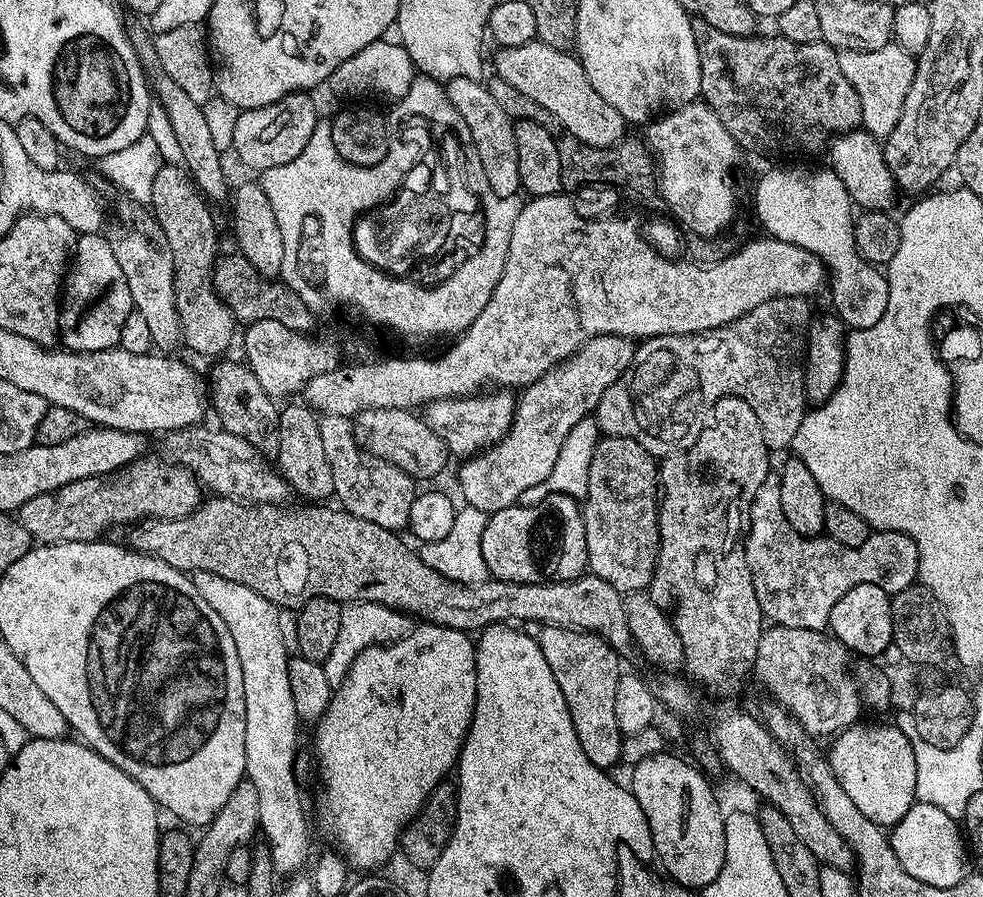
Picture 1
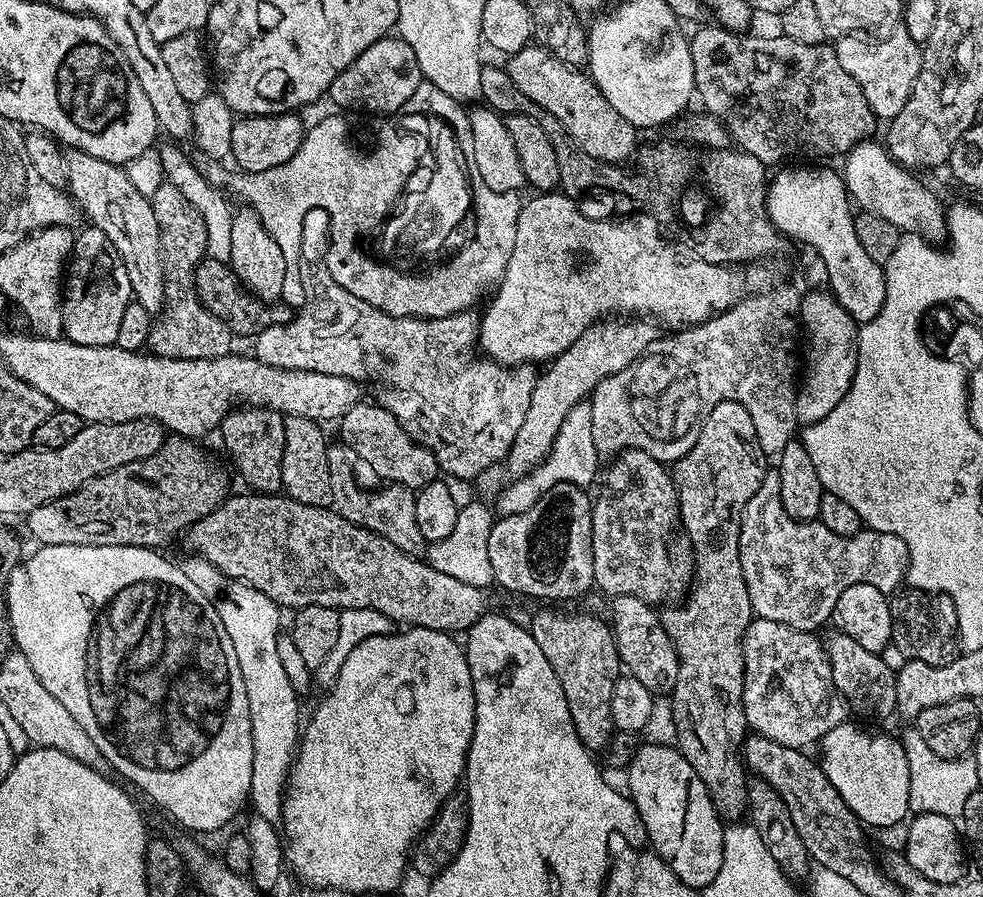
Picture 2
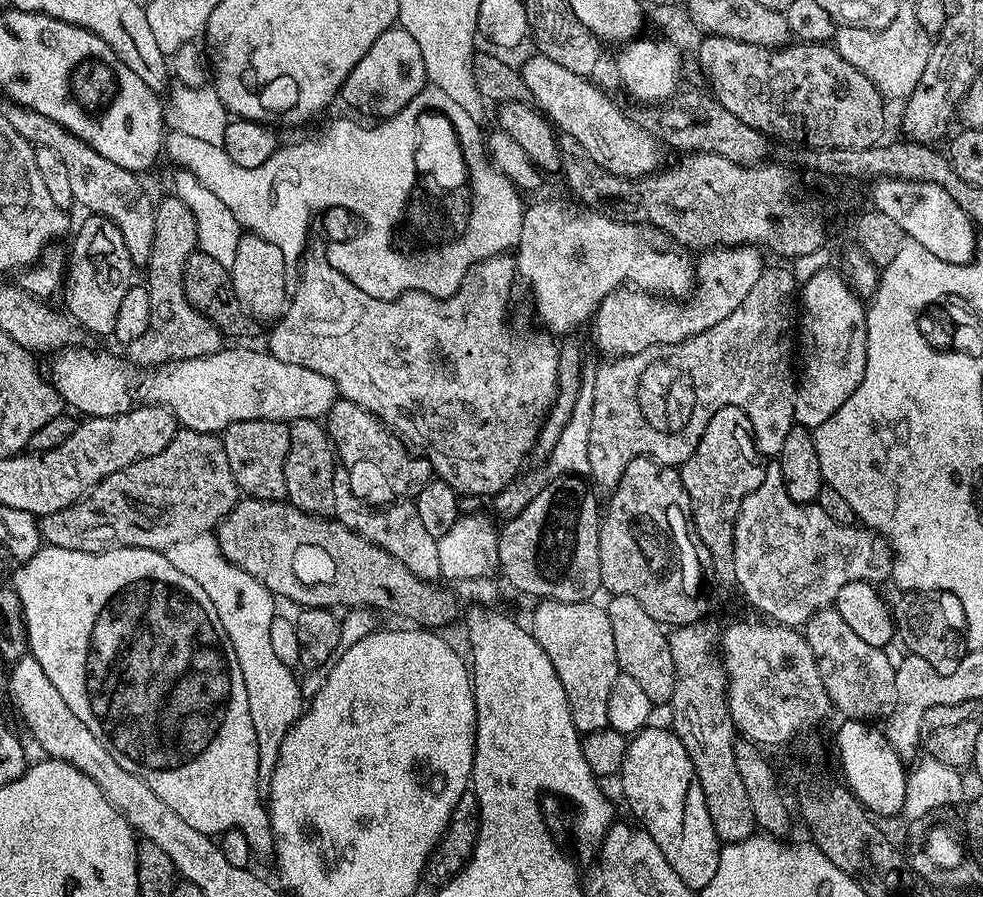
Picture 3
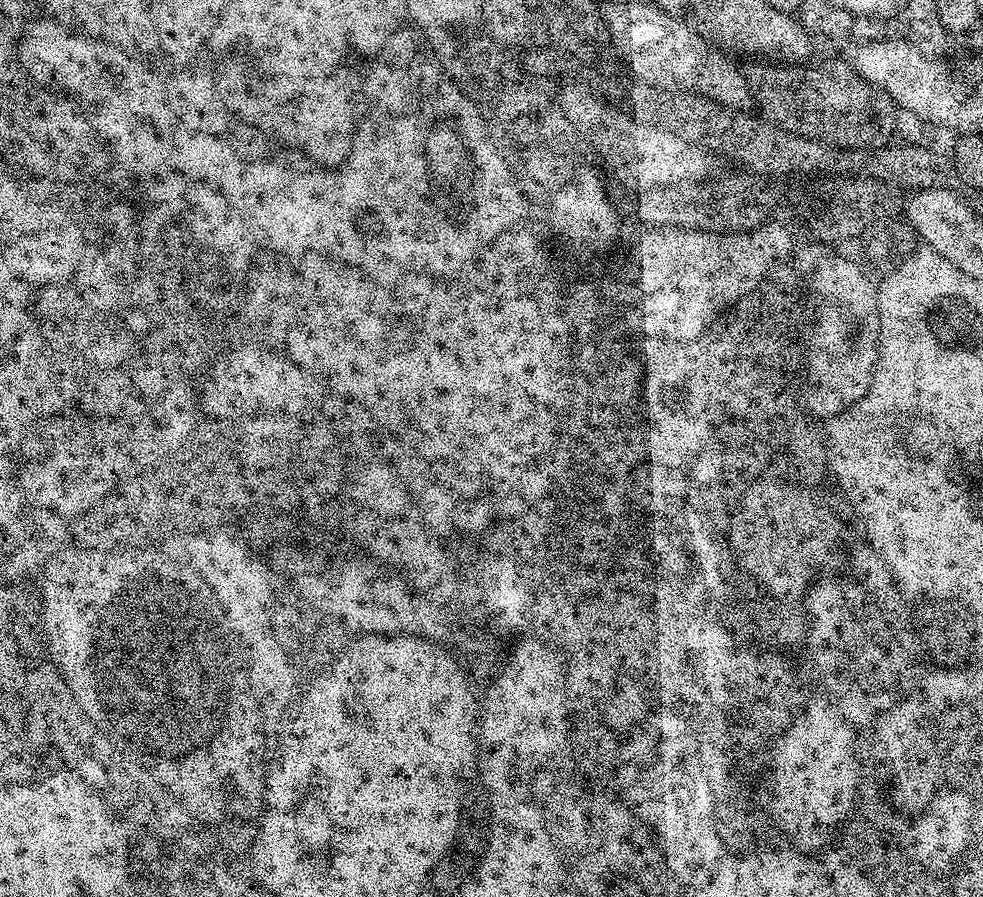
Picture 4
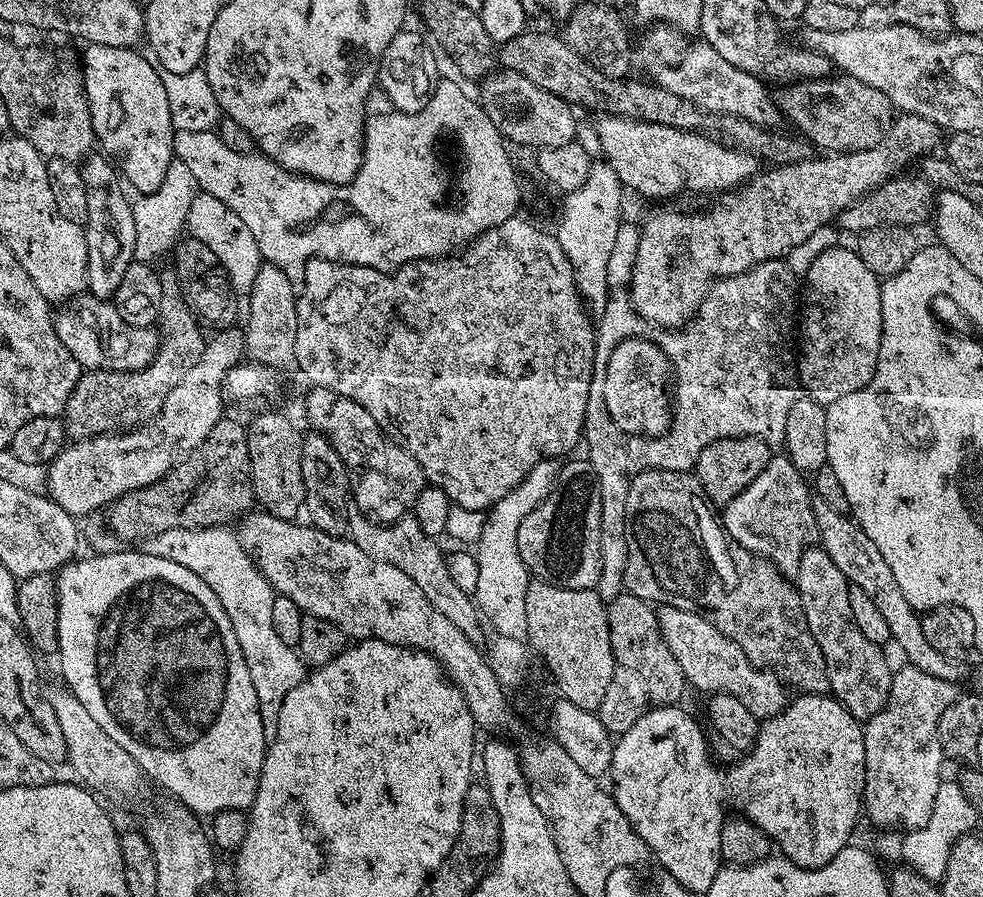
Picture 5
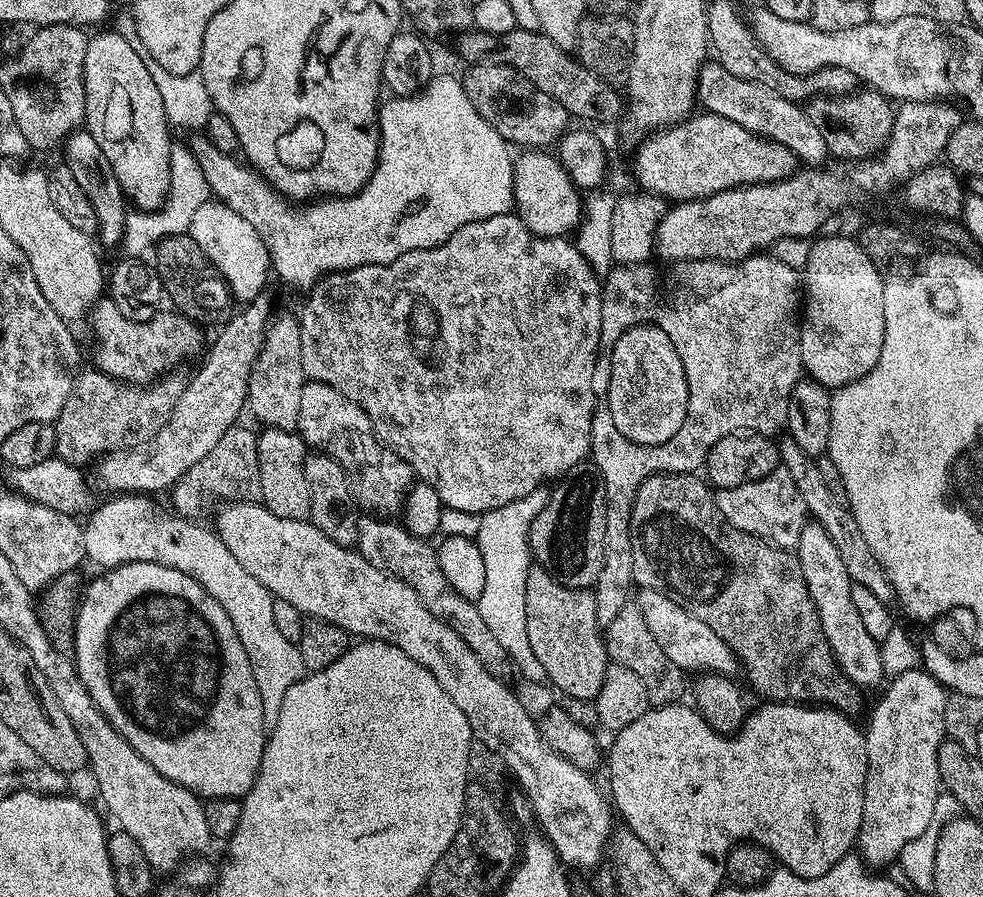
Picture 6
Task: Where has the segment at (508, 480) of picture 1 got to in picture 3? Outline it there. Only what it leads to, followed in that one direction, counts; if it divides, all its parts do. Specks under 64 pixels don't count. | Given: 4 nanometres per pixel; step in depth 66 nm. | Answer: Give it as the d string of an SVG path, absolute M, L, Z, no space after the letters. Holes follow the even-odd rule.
M740 244L736 248L713 248L705 251L704 256L694 264L694 291L687 298L665 298L654 296L650 292L641 292L639 288L625 286L617 288L596 308L596 315L590 321L592 340L596 343L595 351L604 358L633 356L655 344L677 344L688 340L691 336L710 330L710 326L718 326L722 318L734 314L738 306L742 306L742 298L750 294L754 282L763 274L766 261L765 253L751 244Z

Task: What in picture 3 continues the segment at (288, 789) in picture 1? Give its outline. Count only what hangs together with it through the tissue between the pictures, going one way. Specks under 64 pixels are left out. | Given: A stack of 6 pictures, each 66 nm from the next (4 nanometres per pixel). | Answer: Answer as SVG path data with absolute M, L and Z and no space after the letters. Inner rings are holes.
M215 535L195 536L186 538L186 542L174 542L174 546L166 549L170 566L182 570L189 578L194 578L202 590L206 590L206 598L214 602L214 610L218 610L218 618L222 618L222 630L226 630L226 638L230 638L230 646L234 646L234 654L238 654L238 666L242 670L242 682L246 682L246 699L250 701L250 719L254 722L254 734L258 738L258 774L261 781L267 782L272 777L274 766L278 762L278 752L282 750L282 742L286 734L296 724L302 711L300 681L293 669L282 664L281 659L274 654L270 643L270 622L278 615L277 597L272 595L258 578L246 574L234 562L230 562L222 554Z

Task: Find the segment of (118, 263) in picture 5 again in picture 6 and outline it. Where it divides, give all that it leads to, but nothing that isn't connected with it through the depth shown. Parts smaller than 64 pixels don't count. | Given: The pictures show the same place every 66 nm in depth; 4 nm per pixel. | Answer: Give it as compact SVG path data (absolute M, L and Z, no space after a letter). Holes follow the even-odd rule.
M77 130L70 133L62 145L63 152L63 163L68 165L70 174L74 174L78 186L82 186L86 198L90 198L90 206L94 206L96 236L99 243L101 245L104 243L108 248L114 247L115 244L117 247L124 238L126 214L129 209L126 207L126 197L122 186L118 186L114 166L110 166L110 158L106 158L106 154L102 154L102 147L87 130Z

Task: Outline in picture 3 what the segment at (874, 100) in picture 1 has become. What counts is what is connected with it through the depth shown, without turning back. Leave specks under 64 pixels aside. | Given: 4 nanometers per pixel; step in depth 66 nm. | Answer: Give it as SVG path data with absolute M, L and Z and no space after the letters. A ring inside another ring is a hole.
M904 16L900 24L890 22L890 26L881 32L871 32L869 28L837 27L834 37L835 50L842 58L846 58L846 62L850 62L850 66L866 74L866 78L870 78L870 82L881 96L889 101L907 101L920 84L922 70L926 70L924 56L930 58L933 42L932 36L924 40L920 32L912 30L912 23L915 20L916 16Z

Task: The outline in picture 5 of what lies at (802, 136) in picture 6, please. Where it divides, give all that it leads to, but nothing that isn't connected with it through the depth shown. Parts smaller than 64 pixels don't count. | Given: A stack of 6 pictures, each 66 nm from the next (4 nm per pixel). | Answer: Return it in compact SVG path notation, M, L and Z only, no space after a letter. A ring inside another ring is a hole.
M668 24L649 28L652 29L641 38L640 45L639 42L635 45L634 56L651 83L670 90L670 94L678 94L678 98L686 98L686 102L694 102L694 106L709 114L742 118L760 128L775 129L779 125L776 123L781 123L780 109L773 93L768 93L769 85L761 77L730 66L730 62L702 38L697 39L697 44L691 44L685 33L677 32Z

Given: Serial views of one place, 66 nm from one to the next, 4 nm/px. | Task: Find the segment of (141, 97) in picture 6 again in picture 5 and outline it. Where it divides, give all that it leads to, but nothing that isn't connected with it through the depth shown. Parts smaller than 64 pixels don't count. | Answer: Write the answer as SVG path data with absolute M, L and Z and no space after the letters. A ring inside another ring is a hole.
M131 48L124 49L124 144L108 144L103 151L114 158L123 179L143 194L156 192L158 186L162 186L162 178L166 178L166 166L170 166L174 158L174 129L170 102L166 102L166 86L162 86L156 64L147 55L138 53Z

